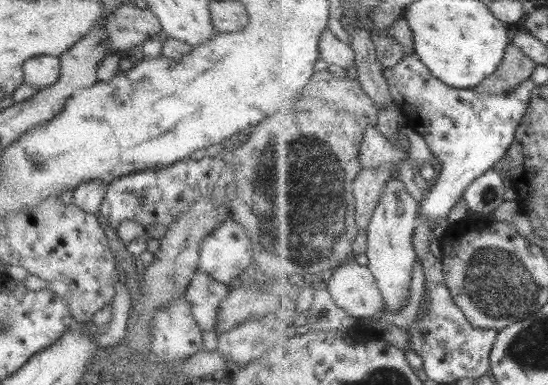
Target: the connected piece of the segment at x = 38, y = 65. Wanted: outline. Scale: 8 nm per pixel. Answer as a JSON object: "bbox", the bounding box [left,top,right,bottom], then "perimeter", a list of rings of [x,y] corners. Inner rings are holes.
{"bbox":[22,55,59,90],"perimeter":[[[38,55],[22,63],[22,84],[35,90],[53,85],[59,77],[58,57]]]}

